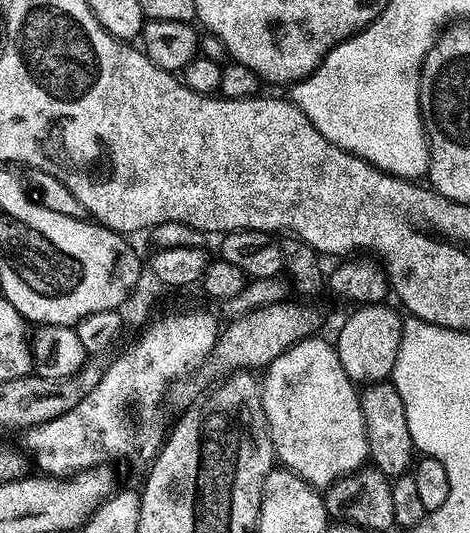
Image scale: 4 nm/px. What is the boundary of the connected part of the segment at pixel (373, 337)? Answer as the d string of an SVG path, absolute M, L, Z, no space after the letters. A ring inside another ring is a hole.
M382 302L354 307L354 312L342 322L341 329L337 332L335 347L339 362L343 362L343 370L347 370L350 380L358 385L385 382L393 375L395 358L401 345L403 316L396 307L388 308L387 305L388 303Z

